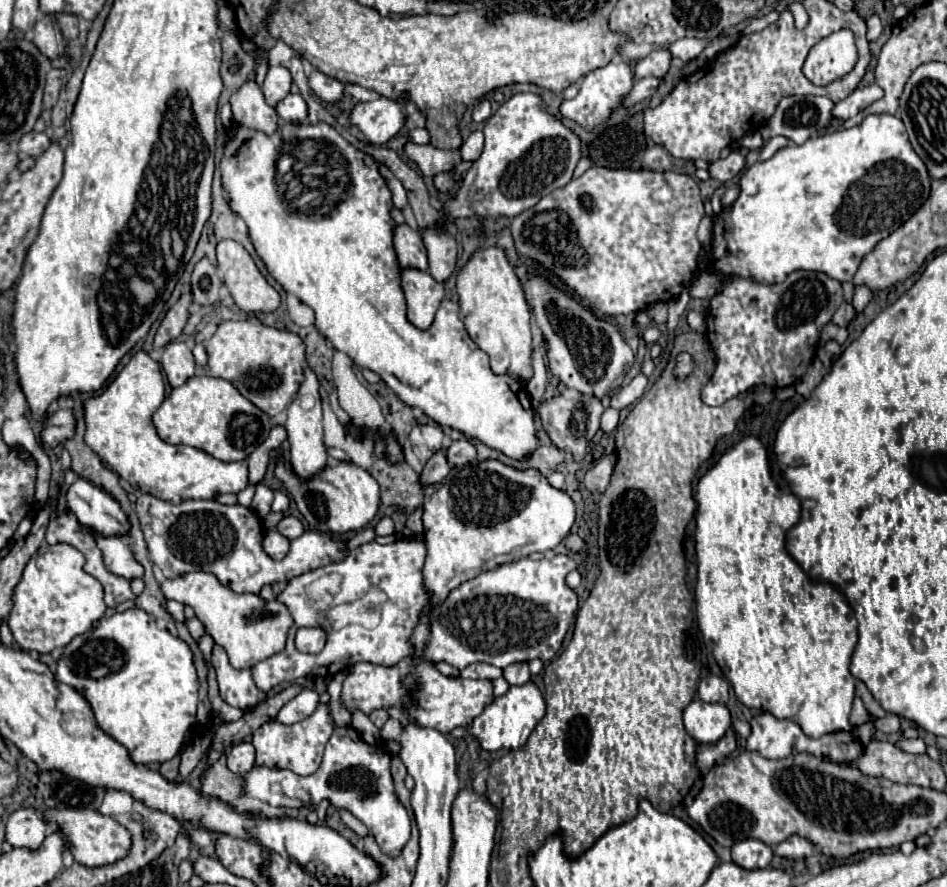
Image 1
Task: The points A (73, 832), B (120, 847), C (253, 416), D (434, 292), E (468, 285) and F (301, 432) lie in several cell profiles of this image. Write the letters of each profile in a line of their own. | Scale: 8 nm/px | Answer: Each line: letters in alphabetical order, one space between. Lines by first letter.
A B
C
D
E
F

